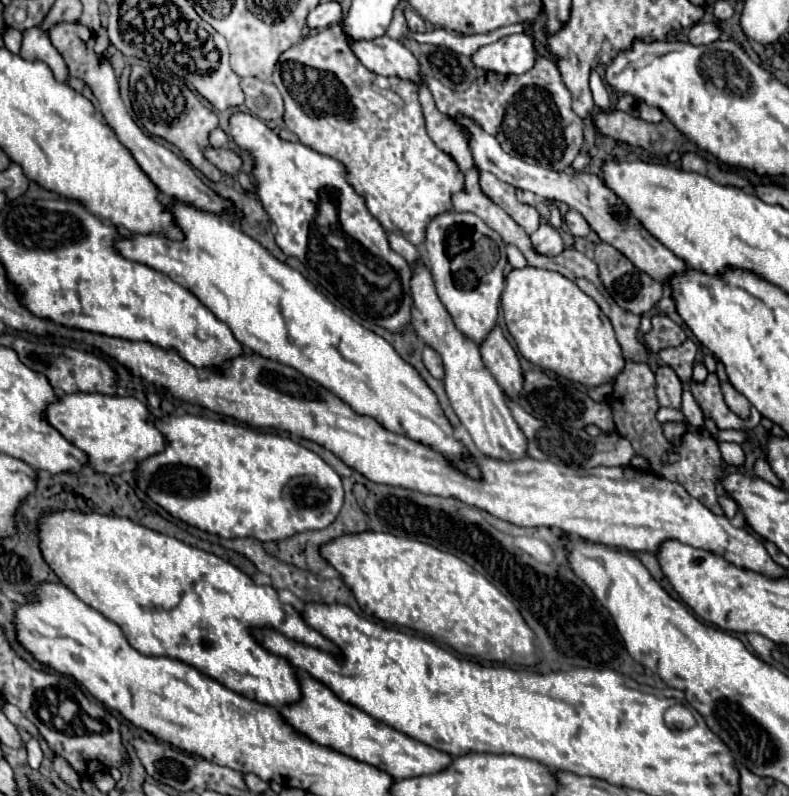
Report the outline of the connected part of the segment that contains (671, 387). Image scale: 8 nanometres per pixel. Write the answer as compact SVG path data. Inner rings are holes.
M663 366L657 370L655 374L657 378L657 398L661 406L669 406L669 408L681 408L681 380L677 378L677 374L669 368Z

